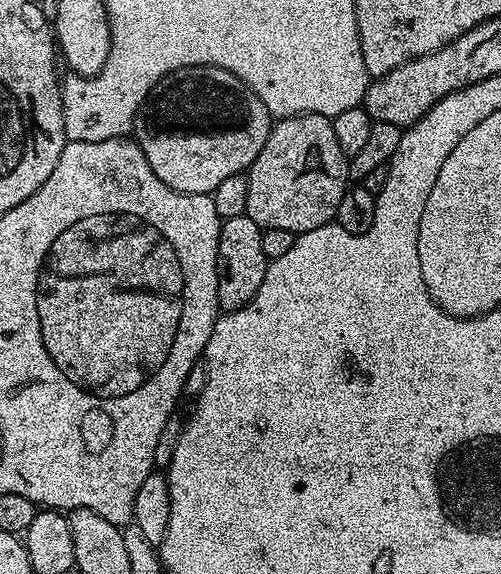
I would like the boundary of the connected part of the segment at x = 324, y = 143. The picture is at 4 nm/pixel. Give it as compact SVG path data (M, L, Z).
M295 115L279 120L262 145L262 153L248 168L246 185L246 209L244 214L252 218L262 229L286 229L287 231L309 231L333 222L338 201L350 186L348 173L349 156L342 153L338 137L334 137L334 125L327 115Z

